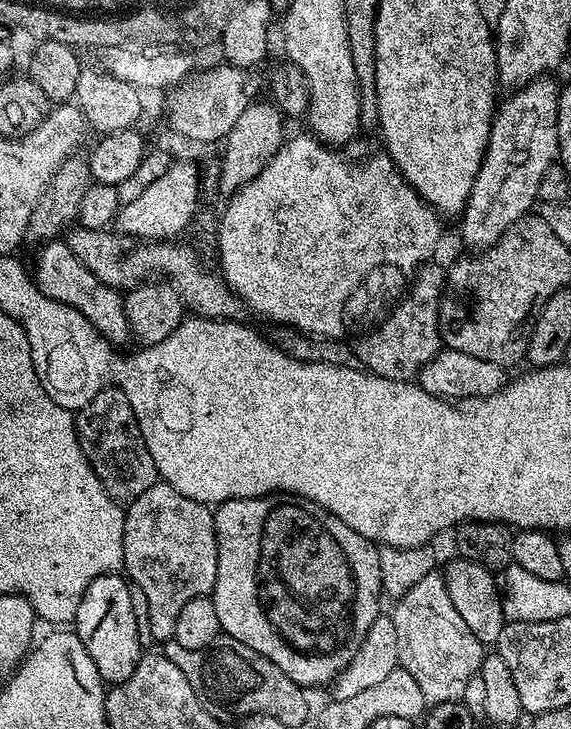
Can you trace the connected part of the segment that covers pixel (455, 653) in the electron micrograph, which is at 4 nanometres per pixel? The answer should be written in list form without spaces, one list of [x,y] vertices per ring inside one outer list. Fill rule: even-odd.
[[[439,571],[426,574],[418,586],[395,601],[396,609],[390,612],[394,631],[398,633],[399,667],[405,668],[418,682],[429,705],[460,700],[466,682],[480,671],[480,662],[486,652],[478,638],[470,634],[470,626],[462,622],[462,614],[454,610],[446,582]]]

